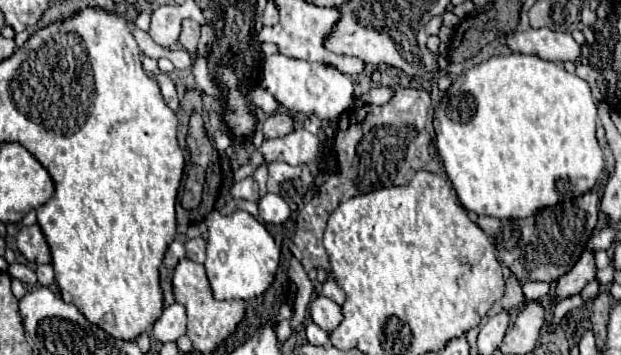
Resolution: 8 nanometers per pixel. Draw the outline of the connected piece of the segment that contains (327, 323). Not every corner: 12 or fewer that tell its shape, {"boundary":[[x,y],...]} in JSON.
{"boundary":[[326,296],[310,302],[312,320],[332,332],[340,320],[340,306]]}

